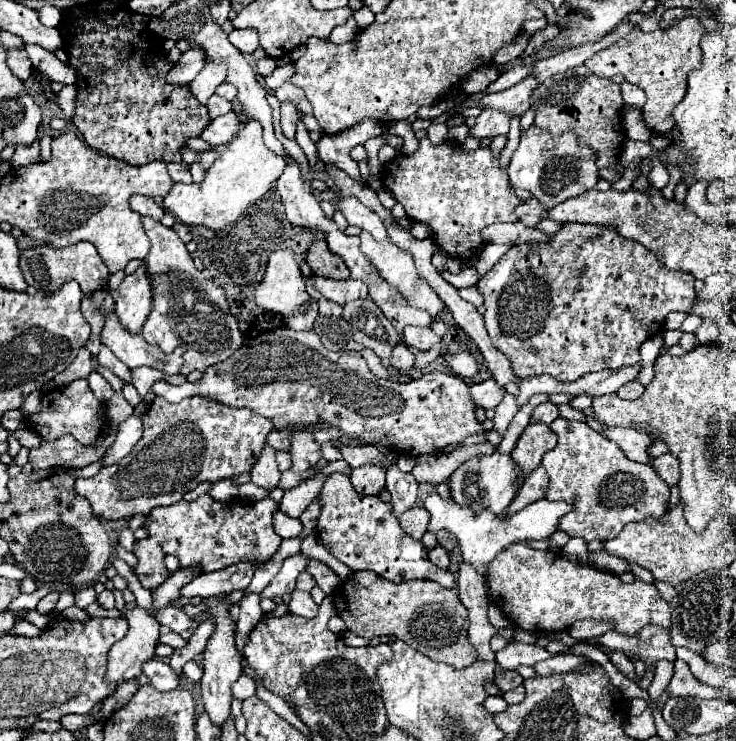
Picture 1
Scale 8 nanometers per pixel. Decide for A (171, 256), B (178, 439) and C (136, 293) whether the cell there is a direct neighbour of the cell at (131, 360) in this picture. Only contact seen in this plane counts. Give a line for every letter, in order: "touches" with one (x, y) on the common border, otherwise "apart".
A: touches (163, 351)
B: apart
C: touches (123, 325)

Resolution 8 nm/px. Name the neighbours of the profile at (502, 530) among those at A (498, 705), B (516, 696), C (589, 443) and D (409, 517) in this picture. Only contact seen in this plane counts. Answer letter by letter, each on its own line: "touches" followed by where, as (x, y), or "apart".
A: apart
B: apart
C: touches (564, 514)
D: touches (428, 515)

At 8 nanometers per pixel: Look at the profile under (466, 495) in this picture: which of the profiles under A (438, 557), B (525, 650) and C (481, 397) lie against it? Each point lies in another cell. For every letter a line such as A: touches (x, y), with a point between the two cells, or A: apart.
A: apart
B: apart
C: apart

